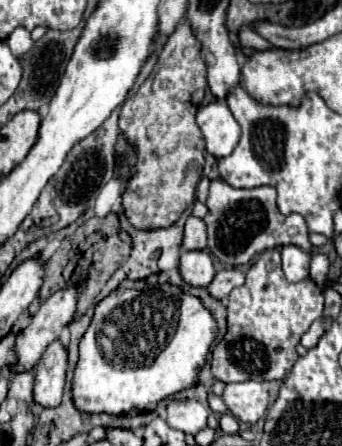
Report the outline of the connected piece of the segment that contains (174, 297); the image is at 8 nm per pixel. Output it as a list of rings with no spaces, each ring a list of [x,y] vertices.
[[[124,281],[120,287],[116,287],[108,297],[104,297],[98,305],[96,305],[96,311],[94,311],[94,317],[92,317],[92,323],[90,327],[86,329],[84,337],[80,339],[80,359],[78,359],[78,365],[74,369],[74,379],[72,379],[72,393],[74,393],[74,405],[84,411],[84,413],[110,413],[110,415],[126,415],[130,411],[154,411],[156,405],[166,399],[166,397],[172,397],[174,393],[182,391],[182,389],[188,389],[190,385],[196,383],[196,377],[198,377],[198,371],[202,369],[202,365],[206,363],[206,357],[210,353],[210,347],[214,343],[218,335],[218,325],[216,325],[216,319],[214,315],[204,307],[202,299],[200,297],[194,297],[190,293],[184,293],[180,287],[174,287],[174,285],[148,285],[146,281]]]

